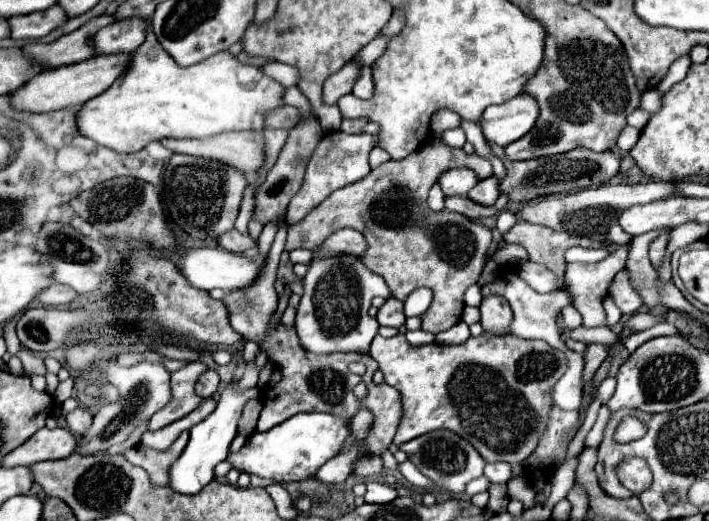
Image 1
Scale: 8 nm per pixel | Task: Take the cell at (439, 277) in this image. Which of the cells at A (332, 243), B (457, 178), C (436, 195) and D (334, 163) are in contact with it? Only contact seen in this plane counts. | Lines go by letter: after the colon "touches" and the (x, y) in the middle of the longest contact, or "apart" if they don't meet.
A: touches (351, 228)
B: touches (461, 167)
C: touches (428, 195)
D: touches (328, 196)

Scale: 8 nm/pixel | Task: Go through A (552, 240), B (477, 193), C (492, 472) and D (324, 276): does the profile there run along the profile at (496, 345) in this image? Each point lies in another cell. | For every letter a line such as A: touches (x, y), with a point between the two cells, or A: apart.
A: apart
B: apart
C: touches (499, 461)
D: touches (371, 343)

